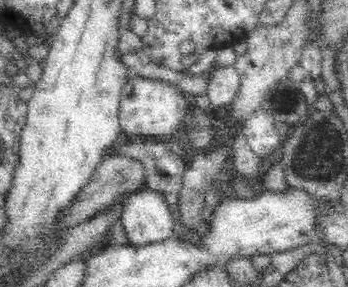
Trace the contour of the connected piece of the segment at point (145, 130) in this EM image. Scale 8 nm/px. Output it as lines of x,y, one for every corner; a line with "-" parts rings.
131,74
123,83
120,95
119,119
121,129
126,134
135,135
172,135
181,121
187,121
191,105
177,84
157,78
147,78

